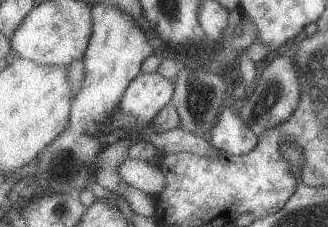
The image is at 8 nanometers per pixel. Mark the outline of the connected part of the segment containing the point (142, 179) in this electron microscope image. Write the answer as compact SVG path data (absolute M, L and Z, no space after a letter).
M129 157L121 166L120 174L126 183L141 189L154 198L166 191L167 179L160 166Z

